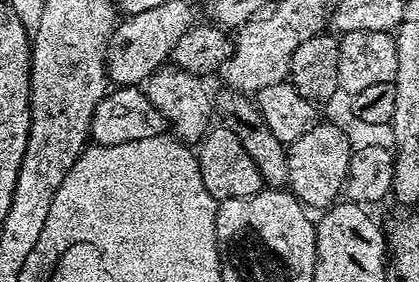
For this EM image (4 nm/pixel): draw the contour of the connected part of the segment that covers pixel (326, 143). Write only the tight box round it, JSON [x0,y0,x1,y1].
[287,124,353,210]

